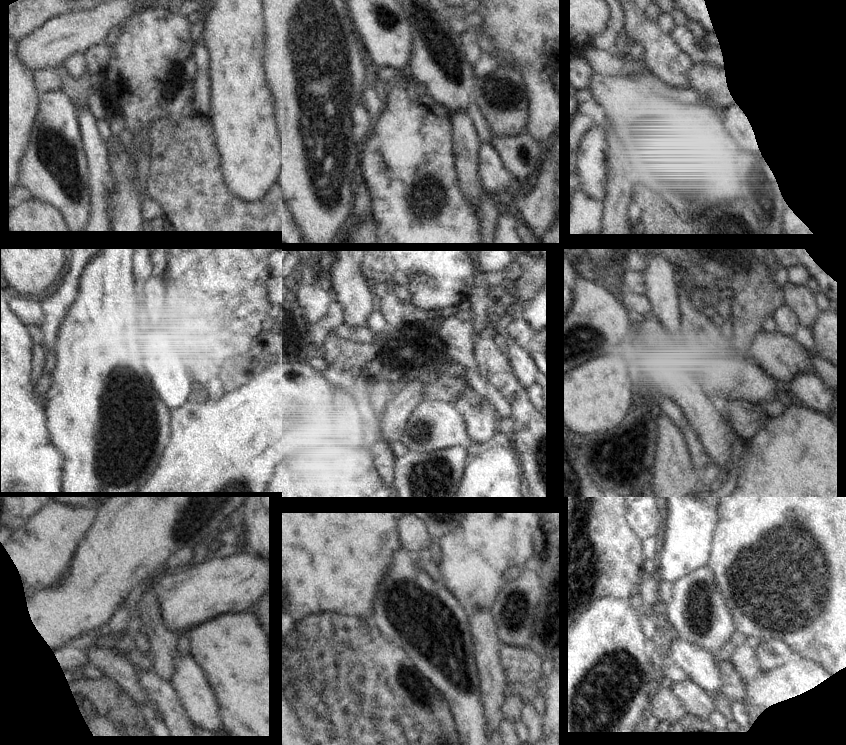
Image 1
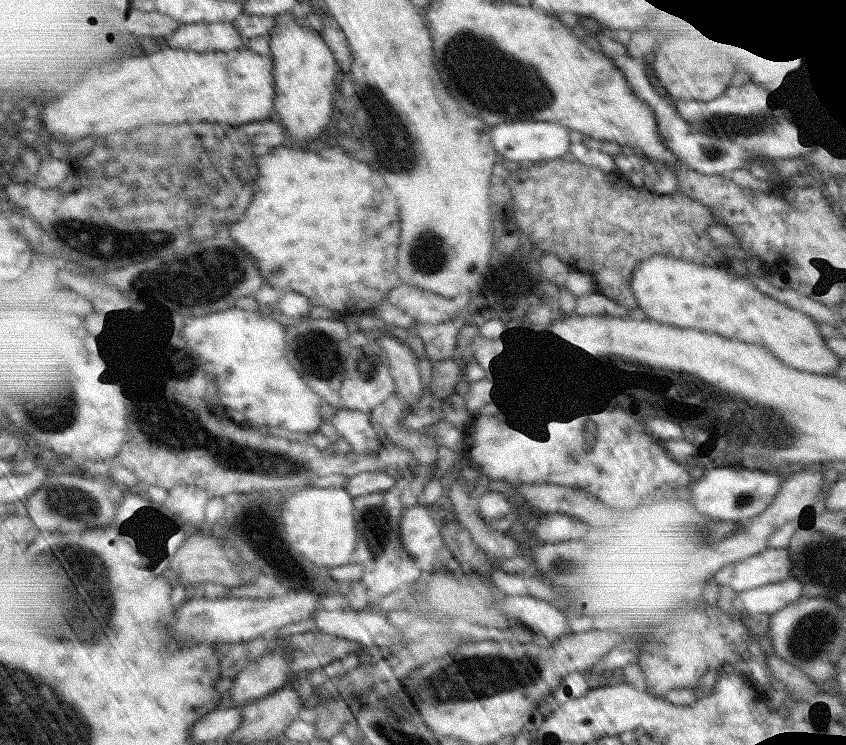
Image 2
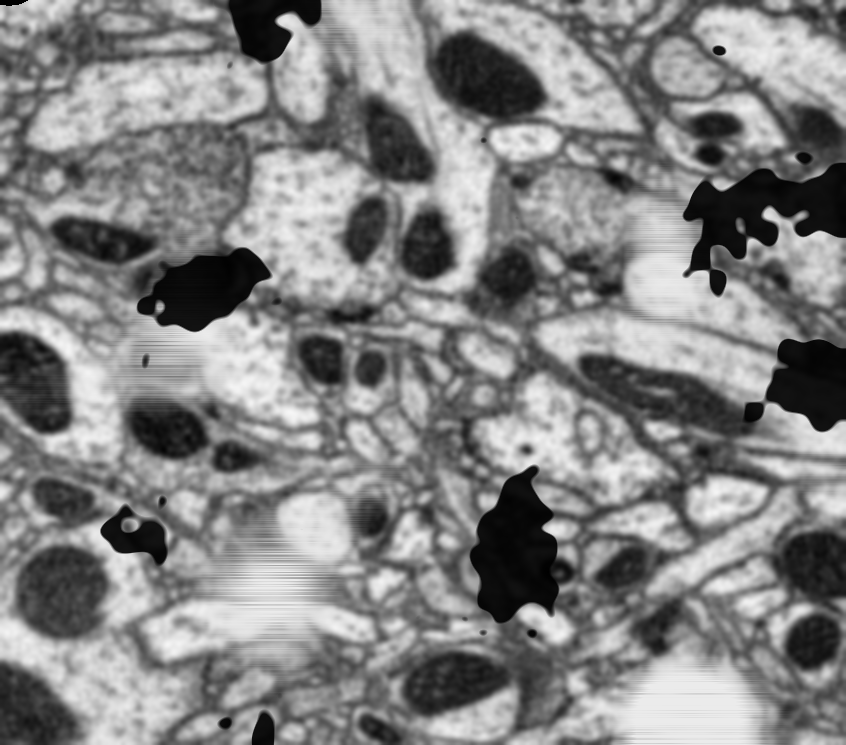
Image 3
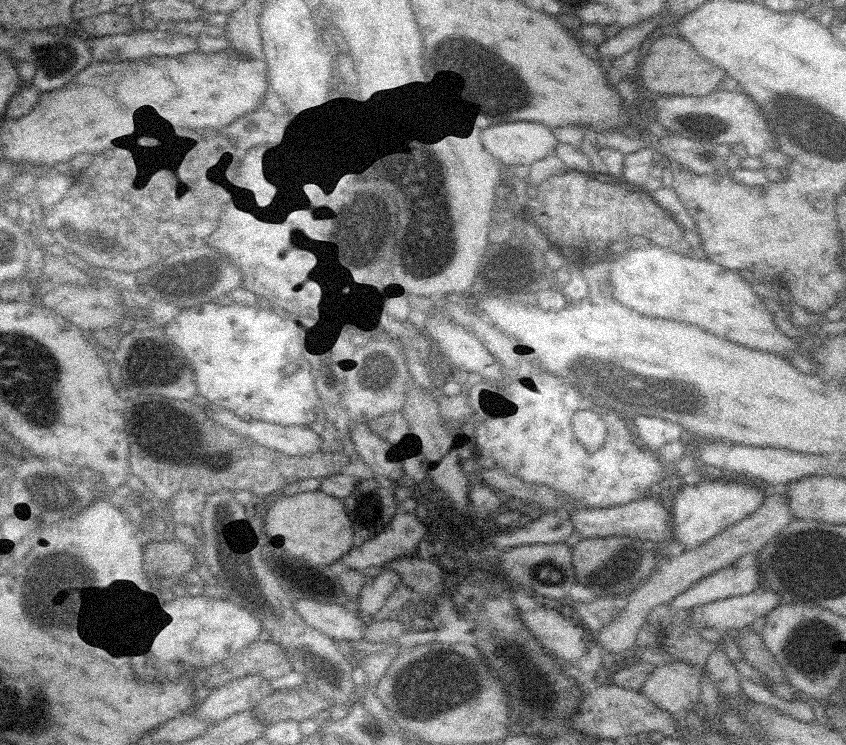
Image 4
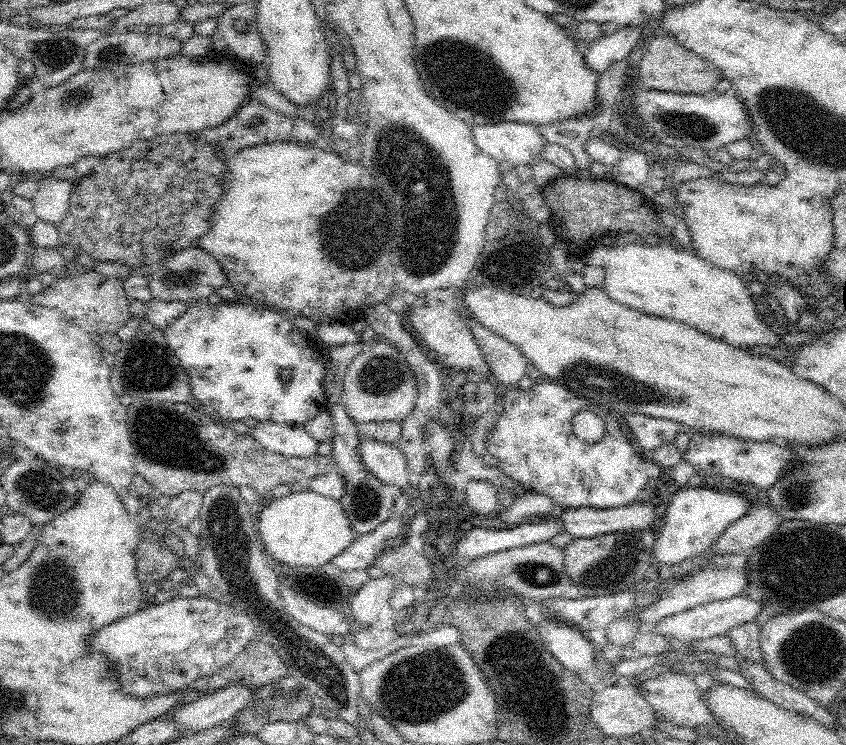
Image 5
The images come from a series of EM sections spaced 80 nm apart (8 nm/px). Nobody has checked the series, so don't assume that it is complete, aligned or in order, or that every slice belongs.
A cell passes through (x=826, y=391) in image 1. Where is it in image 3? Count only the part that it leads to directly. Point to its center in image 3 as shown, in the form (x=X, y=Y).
(x=199, y=728)

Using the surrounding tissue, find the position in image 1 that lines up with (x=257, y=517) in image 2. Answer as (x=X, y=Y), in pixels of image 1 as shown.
(x=616, y=459)

